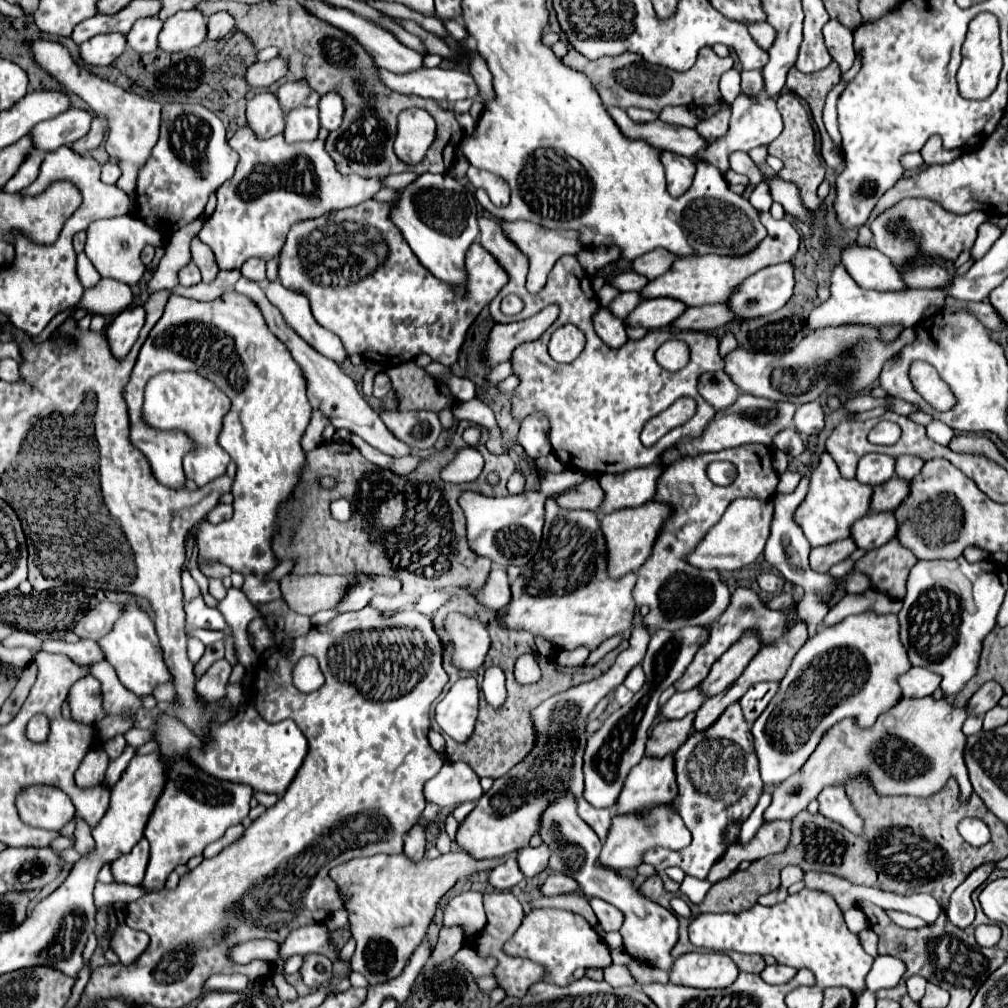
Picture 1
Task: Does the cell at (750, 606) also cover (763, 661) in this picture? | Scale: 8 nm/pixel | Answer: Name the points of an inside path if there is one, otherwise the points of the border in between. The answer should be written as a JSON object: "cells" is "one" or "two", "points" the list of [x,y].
{"cells":"two","points":[[762,646],[775,644],[784,634],[786,634],[786,632],[796,622],[802,622]]}

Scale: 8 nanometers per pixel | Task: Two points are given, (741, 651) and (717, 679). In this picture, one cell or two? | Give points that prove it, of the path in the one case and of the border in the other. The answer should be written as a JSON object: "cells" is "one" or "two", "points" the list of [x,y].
{"cells":"one","points":[[726,663]]}

